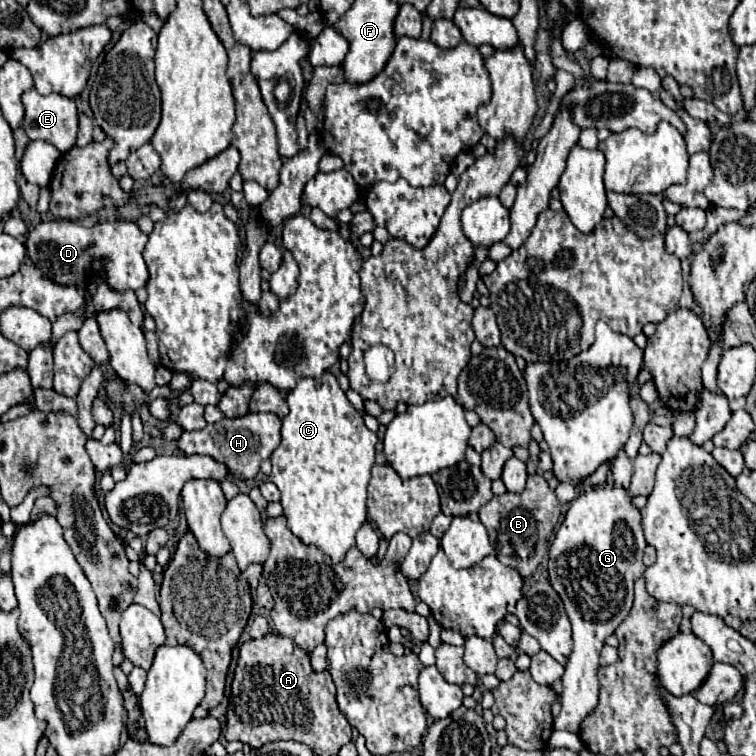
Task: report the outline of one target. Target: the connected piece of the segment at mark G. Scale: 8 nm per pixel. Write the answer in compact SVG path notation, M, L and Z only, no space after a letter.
M605 484L593 490L583 492L577 500L571 502L567 516L555 534L555 540L549 550L549 582L561 596L567 616L573 626L573 652L569 656L569 662L565 666L565 674L561 678L563 682L563 696L561 696L561 714L555 718L555 730L569 730L577 732L581 718L589 714L597 706L599 698L599 680L597 680L597 668L599 668L599 652L605 644L605 638L609 638L615 628L625 620L633 606L633 582L643 576L645 564L643 564L643 550L647 542L643 536L641 526L641 510L633 504L633 496L627 488L619 488L613 484Z

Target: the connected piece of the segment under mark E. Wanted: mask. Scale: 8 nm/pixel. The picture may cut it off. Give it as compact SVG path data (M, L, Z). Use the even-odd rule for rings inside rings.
M35 88L23 94L23 130L31 140L47 140L63 154L73 148L77 138L75 102L61 94L41 96Z

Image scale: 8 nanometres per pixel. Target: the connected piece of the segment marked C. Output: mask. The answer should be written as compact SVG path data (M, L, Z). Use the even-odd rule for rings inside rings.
M325 372L321 384L317 386L313 378L303 378L297 382L295 390L287 396L289 414L283 418L281 444L271 454L273 474L271 482L281 492L281 506L287 518L289 530L305 544L315 546L327 554L335 564L339 564L347 550L355 546L357 530L367 522L367 484L371 478L371 466L375 462L377 434L373 434L365 424L361 414L345 398L339 382L333 374Z

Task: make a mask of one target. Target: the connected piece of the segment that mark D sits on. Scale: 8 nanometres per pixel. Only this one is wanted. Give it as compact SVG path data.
M51 220L39 222L25 234L27 258L53 282L61 286L73 286L77 290L85 288L93 278L95 270L103 274L103 280L115 290L137 290L147 284L149 272L143 262L143 248L147 236L133 224L125 220L111 220L85 228L79 222Z

